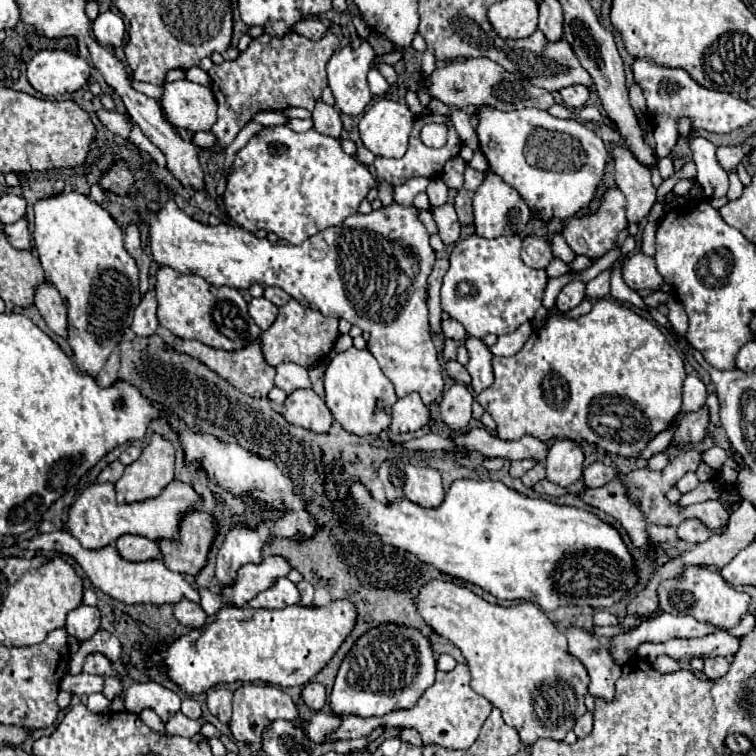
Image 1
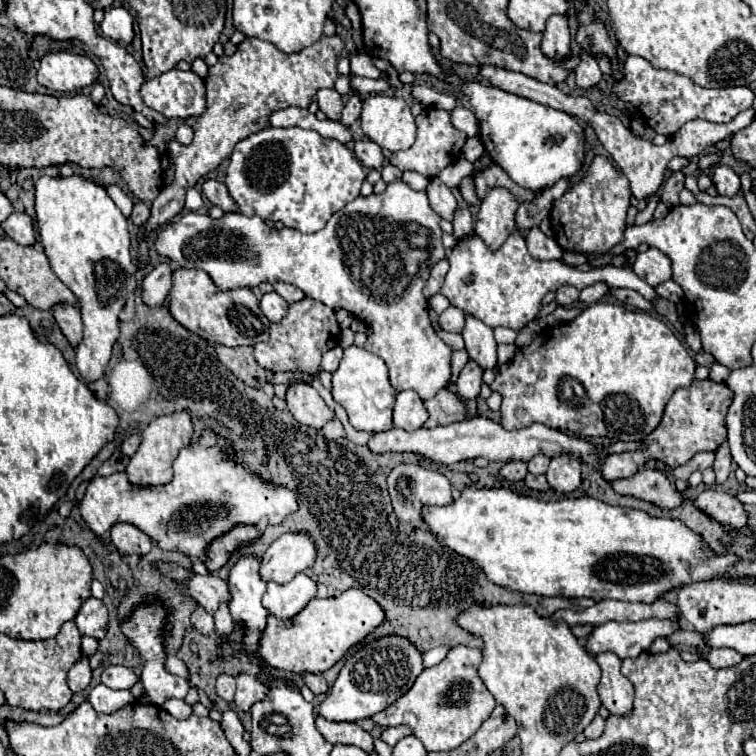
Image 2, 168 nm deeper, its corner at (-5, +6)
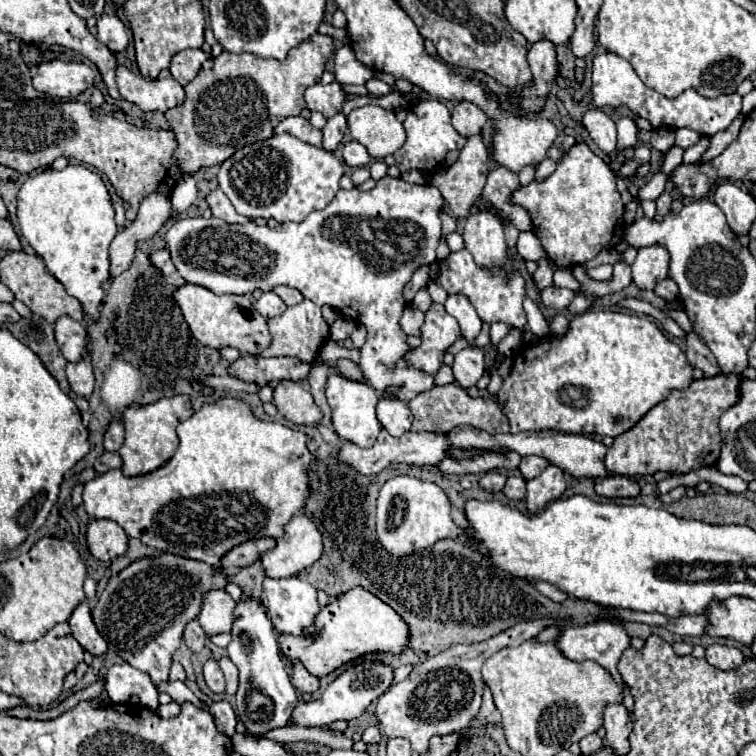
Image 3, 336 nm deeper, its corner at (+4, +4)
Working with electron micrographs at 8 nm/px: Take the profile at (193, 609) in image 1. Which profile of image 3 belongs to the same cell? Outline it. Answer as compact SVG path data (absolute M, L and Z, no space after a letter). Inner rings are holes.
M192 620L192 622L186 626L186 630L184 630L184 642L188 644L188 648L190 648L192 652L200 652L200 650L204 648L206 634L204 634L204 630L200 628L198 620Z

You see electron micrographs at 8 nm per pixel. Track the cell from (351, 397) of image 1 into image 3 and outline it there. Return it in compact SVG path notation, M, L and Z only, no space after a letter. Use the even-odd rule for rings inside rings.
M332 372L328 376L328 384L326 384L326 398L328 404L332 408L332 426L334 432L344 438L350 440L354 444L358 444L360 448L370 448L376 442L376 436L380 434L382 426L376 418L376 404L378 404L378 396L374 392L374 388L366 382L350 382L344 380L338 372Z

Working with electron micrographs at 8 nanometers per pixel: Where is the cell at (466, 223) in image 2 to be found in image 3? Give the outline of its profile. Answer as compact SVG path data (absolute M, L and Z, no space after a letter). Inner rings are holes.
M470 136L466 146L460 150L458 160L444 172L430 178L432 186L438 186L444 200L456 214L456 218L466 218L468 208L482 194L484 182L488 178L488 154L482 136Z

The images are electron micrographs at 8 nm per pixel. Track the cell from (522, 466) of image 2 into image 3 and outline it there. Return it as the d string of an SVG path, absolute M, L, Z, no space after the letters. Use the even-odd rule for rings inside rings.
M496 470L486 472L486 474L480 478L480 488L482 488L484 492L490 492L490 494L500 492L500 490L504 488L504 484L506 484L506 476L500 474L500 472L496 472Z

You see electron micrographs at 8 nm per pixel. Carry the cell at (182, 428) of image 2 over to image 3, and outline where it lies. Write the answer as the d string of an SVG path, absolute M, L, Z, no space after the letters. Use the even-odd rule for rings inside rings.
M176 394L170 398L160 398L152 404L146 406L130 406L122 412L122 422L124 422L124 444L118 450L124 466L122 472L126 476L140 476L156 470L160 464L172 458L172 452L178 448L178 436L176 436L176 426L184 422L188 416L192 416L192 404L190 396L186 394Z

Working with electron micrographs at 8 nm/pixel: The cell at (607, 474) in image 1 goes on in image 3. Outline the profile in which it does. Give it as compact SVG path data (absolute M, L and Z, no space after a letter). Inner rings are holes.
M718 374L712 378L694 380L686 390L674 390L666 400L656 404L636 426L614 438L614 444L606 454L606 468L610 474L618 476L644 476L656 472L690 472L704 466L716 466L722 448L722 436L718 430L720 416L740 400L740 382L738 374Z

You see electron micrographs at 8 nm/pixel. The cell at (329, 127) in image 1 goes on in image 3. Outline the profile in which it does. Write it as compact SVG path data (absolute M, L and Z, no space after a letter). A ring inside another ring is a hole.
M332 82L328 86L314 84L306 90L306 104L312 112L320 112L326 118L332 118L342 110L342 104L346 100L346 92L338 82Z

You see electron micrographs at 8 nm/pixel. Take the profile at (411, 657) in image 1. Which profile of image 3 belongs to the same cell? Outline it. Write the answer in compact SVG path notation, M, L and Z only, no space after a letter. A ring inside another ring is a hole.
M362 662L358 666L352 666L348 668L344 674L340 674L328 688L326 692L316 698L314 702L308 702L308 704L298 704L294 710L292 710L292 716L290 716L290 722L294 726L306 726L306 728L322 728L330 722L336 722L336 720L352 720L352 718L358 718L374 700L378 700L392 684L392 668L390 666L384 666L384 664L378 664L378 662Z

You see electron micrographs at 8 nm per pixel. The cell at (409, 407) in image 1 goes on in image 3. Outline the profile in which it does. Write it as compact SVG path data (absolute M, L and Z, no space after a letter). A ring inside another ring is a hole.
M382 398L376 406L376 416L378 416L378 422L392 436L402 436L412 426L412 412L406 406L406 402L402 402L402 400Z

